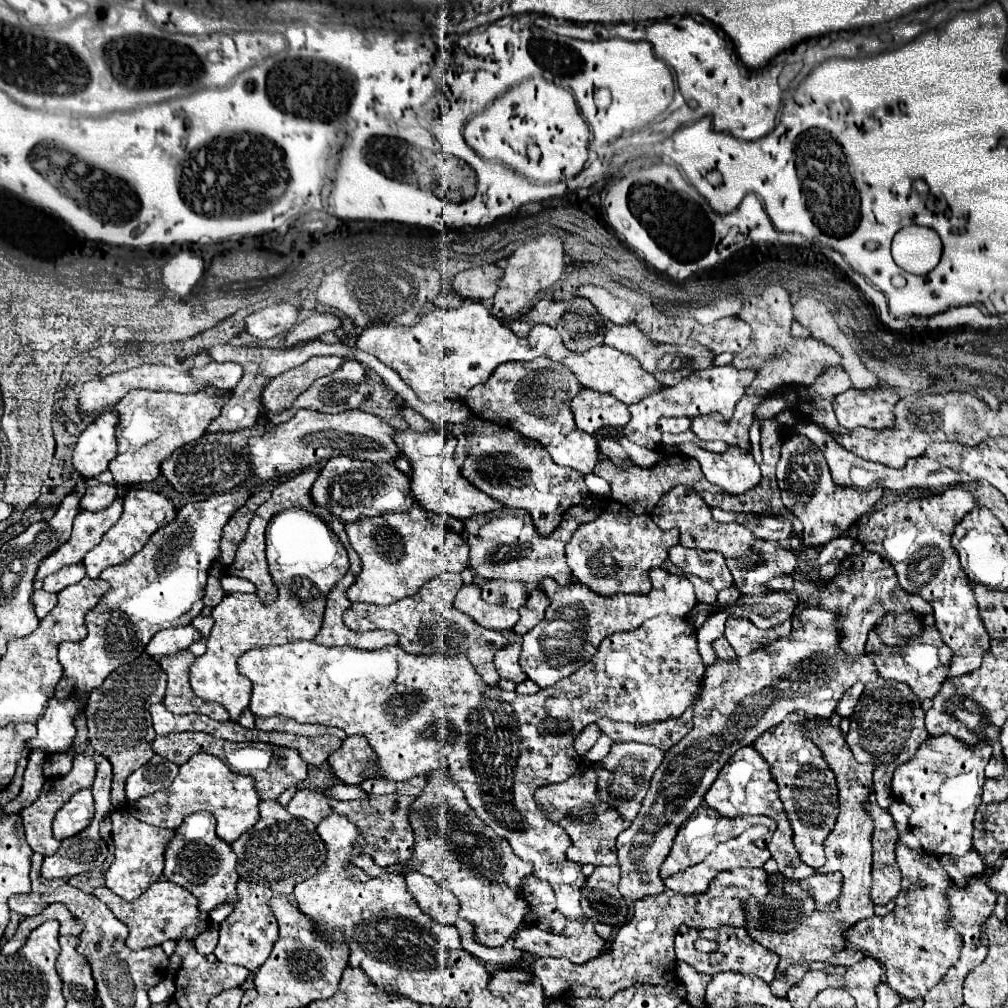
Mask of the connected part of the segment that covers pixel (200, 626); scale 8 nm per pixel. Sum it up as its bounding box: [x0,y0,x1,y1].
[192,616,214,638]

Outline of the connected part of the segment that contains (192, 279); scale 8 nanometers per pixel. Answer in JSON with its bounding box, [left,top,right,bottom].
[162,250,204,296]

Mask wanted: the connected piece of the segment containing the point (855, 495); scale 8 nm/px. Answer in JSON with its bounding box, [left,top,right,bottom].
[776,436,882,547]

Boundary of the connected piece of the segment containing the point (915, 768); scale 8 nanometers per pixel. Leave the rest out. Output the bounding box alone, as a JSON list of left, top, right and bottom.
[892,734,992,856]

